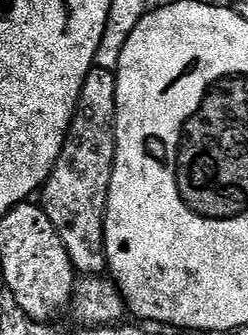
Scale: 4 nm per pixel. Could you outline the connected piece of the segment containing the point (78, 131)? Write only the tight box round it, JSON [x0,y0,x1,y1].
[39,67,117,278]

